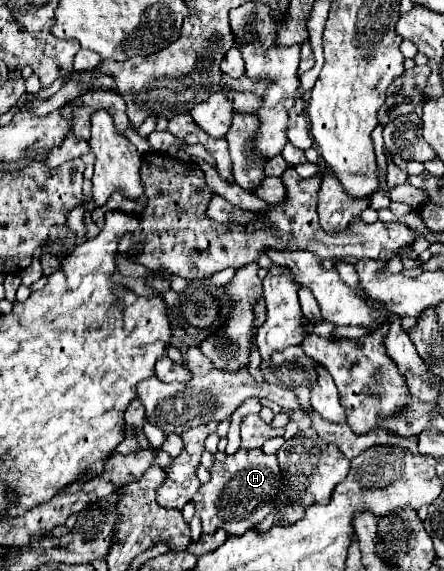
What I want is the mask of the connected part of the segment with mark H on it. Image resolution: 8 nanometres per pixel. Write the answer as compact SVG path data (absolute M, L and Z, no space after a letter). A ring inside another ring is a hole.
M239 448L233 456L227 456L225 462L213 464L211 480L199 488L199 492L193 496L193 502L205 532L225 528L227 534L245 534L257 522L263 522L275 512L275 508L281 504L279 496L283 496L283 492L285 482L277 466L277 456L267 456L261 448Z

